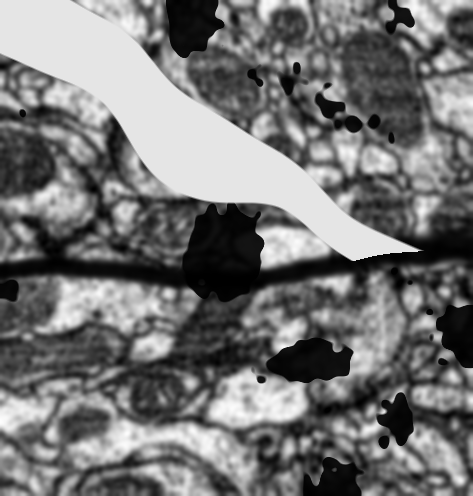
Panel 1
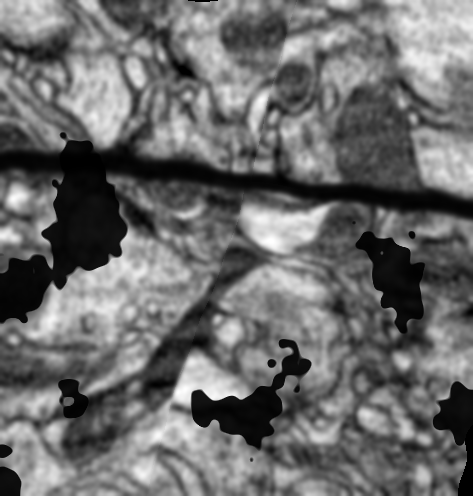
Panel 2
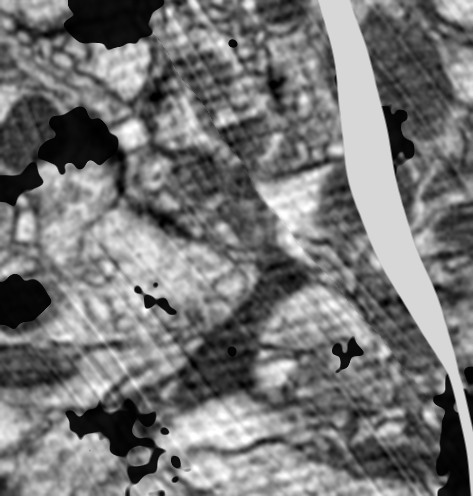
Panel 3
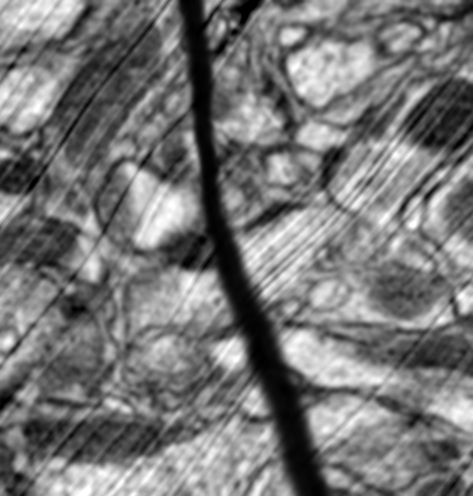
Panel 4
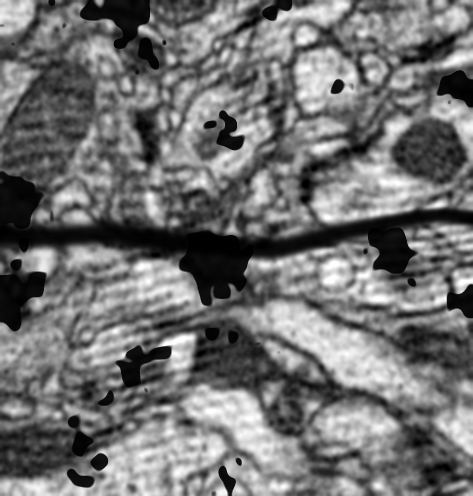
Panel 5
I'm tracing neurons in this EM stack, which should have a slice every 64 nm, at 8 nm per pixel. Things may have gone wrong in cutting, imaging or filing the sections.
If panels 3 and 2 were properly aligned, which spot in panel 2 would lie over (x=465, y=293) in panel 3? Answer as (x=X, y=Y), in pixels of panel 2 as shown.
(x=419, y=337)

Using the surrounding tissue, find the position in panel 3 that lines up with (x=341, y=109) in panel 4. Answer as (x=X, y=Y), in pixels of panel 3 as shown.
(x=112, y=108)

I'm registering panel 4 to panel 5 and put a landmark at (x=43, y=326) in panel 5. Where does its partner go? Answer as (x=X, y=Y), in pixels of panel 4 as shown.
(x=97, y=323)

